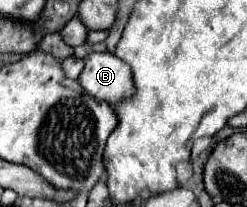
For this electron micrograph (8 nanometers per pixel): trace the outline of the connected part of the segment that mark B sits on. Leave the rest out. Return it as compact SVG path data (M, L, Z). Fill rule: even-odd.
M95 52L85 58L85 70L79 76L79 84L85 88L85 92L105 100L111 106L135 94L129 64L107 52Z

